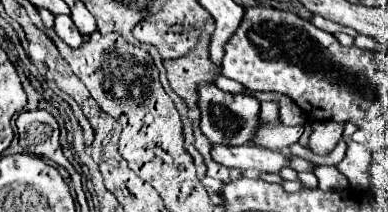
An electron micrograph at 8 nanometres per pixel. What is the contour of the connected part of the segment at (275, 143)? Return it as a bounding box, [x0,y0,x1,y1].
[259,103,303,151]

